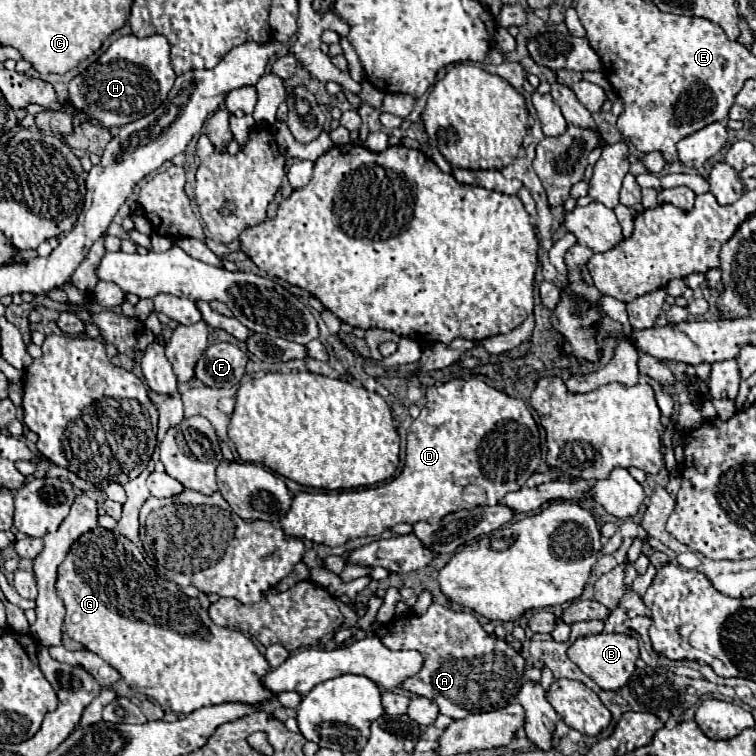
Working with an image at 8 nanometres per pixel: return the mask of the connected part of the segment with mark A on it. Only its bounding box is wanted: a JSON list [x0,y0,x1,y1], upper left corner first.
[381,604,525,720]

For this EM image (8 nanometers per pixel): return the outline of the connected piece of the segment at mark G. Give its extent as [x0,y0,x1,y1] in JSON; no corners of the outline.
[57,526,273,714]

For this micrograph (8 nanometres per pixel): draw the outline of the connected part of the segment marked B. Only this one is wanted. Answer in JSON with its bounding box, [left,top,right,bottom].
[567,634,639,690]

